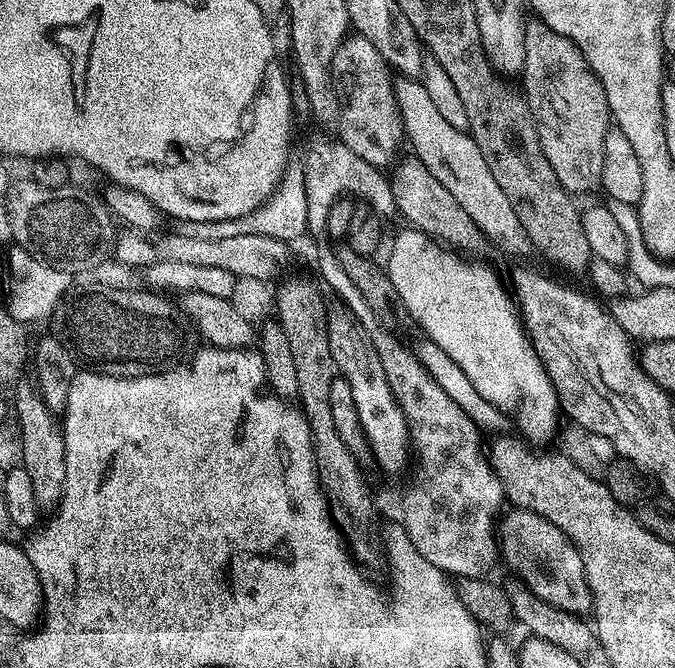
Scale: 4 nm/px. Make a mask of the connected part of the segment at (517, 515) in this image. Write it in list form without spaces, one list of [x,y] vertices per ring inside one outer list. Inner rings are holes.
[[[512,510],[498,528],[498,548],[502,553],[502,564],[517,576],[516,580],[533,596],[560,611],[583,617],[594,608],[592,590],[584,573],[580,552],[571,538],[558,526],[533,512]]]

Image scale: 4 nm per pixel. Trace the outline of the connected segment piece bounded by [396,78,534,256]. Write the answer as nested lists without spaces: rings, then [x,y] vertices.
[[[400,78],[396,80],[396,97],[400,106],[400,113],[403,114],[404,130],[407,141],[416,150],[415,159],[450,194],[454,194],[458,206],[474,218],[478,230],[484,236],[485,241],[497,244],[504,252],[512,256],[524,256],[528,251],[533,251],[532,240],[522,222],[518,222],[518,214],[514,214],[514,206],[510,206],[510,198],[502,194],[502,186],[490,174],[490,166],[486,158],[482,158],[482,150],[478,150],[476,142],[468,132],[454,130],[450,122],[434,106],[428,90],[422,82],[414,78]]]

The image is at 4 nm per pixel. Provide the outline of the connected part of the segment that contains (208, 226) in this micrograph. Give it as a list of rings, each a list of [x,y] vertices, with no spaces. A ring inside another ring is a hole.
[[[296,160],[291,161],[288,171],[279,186],[275,189],[271,199],[259,210],[252,212],[251,217],[243,220],[223,220],[220,223],[190,222],[189,220],[179,221],[175,227],[175,233],[186,238],[201,239],[206,241],[217,241],[218,238],[234,238],[246,231],[262,234],[266,237],[278,238],[279,241],[286,241],[289,244],[307,233],[308,206],[304,192],[304,167]]]

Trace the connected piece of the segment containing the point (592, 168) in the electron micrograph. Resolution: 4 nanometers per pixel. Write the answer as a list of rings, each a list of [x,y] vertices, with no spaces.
[[[538,18],[529,19],[526,23],[526,62],[522,69],[523,76],[522,90],[528,98],[529,108],[532,109],[532,119],[536,121],[540,145],[546,154],[546,162],[554,166],[554,174],[558,174],[560,185],[569,194],[588,192],[591,188],[599,189],[604,179],[608,134],[614,121],[606,90],[586,62],[582,50],[578,50],[578,46],[574,46],[574,42],[570,42],[562,34],[550,30],[550,26],[546,26]]]

